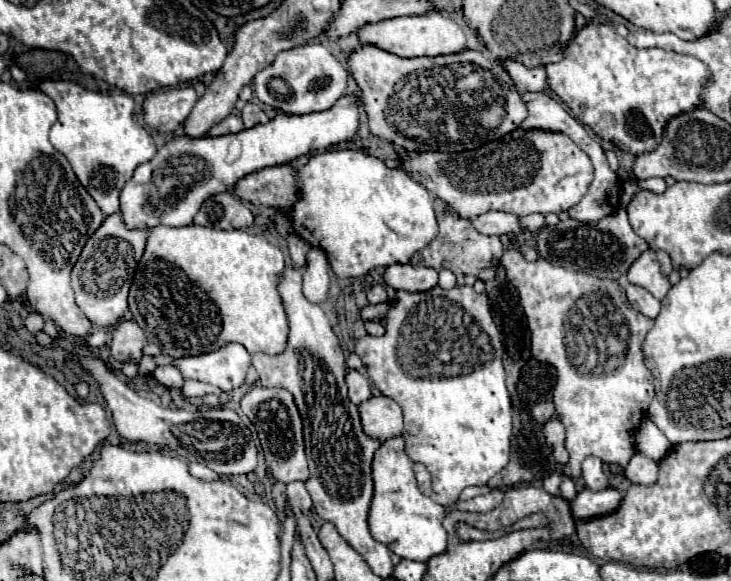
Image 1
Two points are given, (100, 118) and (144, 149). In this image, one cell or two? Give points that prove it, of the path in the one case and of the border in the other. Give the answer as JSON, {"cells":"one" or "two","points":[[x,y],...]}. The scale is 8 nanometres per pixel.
{"cells":"one","points":[[141,149]]}

